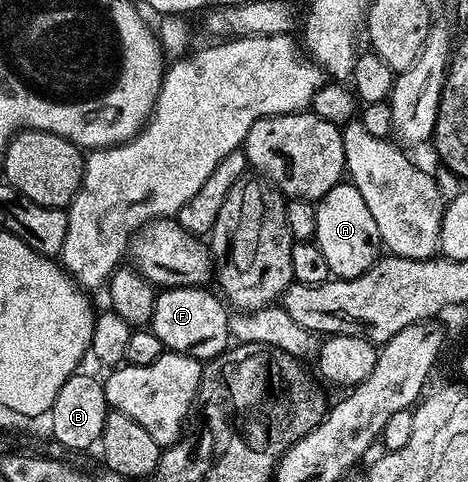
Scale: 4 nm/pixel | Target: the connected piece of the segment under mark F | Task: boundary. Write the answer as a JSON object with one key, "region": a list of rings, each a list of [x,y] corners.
{"region":[[[191,285],[190,287],[160,289],[157,292],[150,328],[154,335],[158,335],[158,339],[163,343],[165,350],[173,353],[185,353],[194,359],[207,363],[213,357],[217,357],[219,353],[223,353],[225,349],[229,348],[228,313],[230,314],[230,309],[215,292],[212,294],[210,290],[211,288],[208,287]]]}

